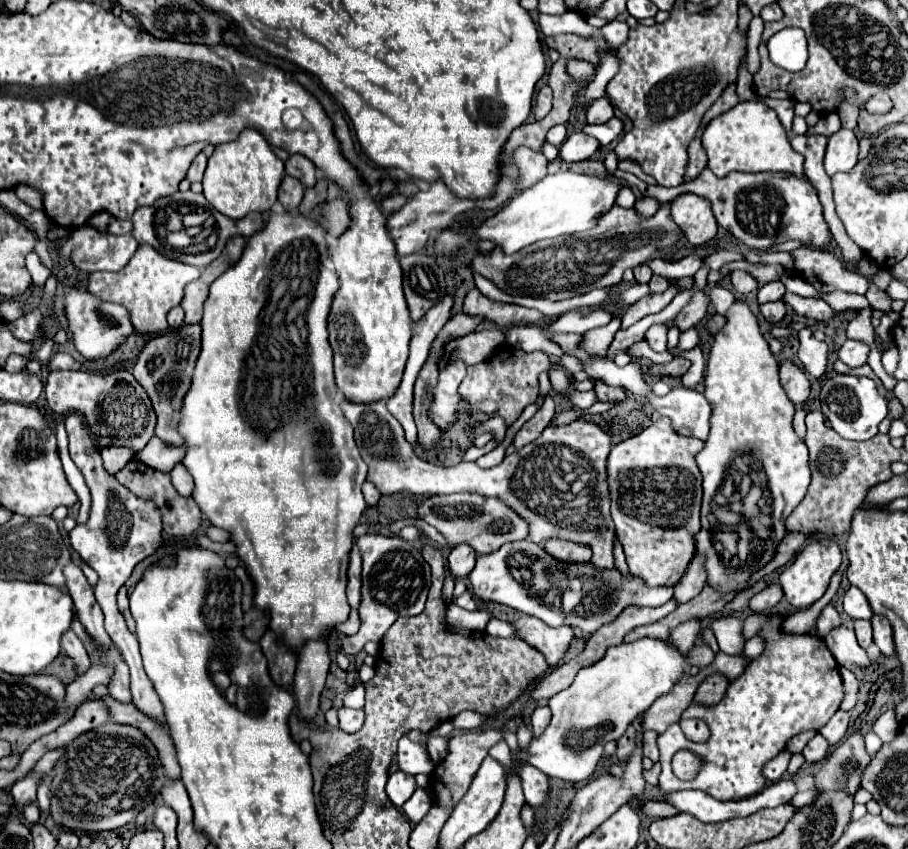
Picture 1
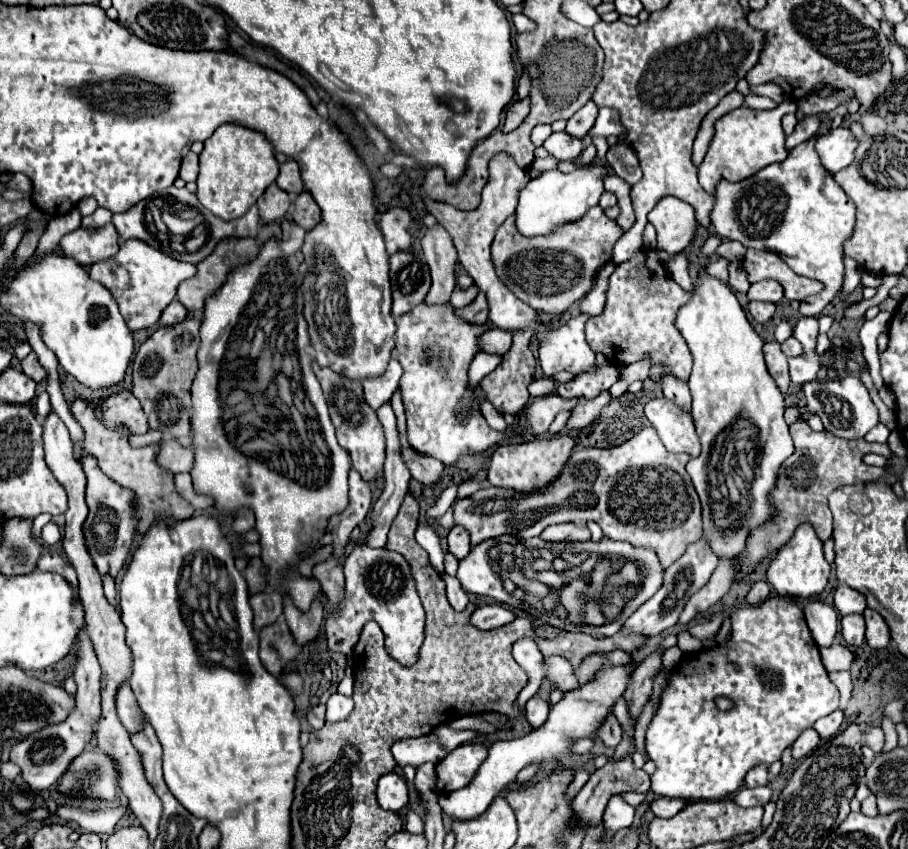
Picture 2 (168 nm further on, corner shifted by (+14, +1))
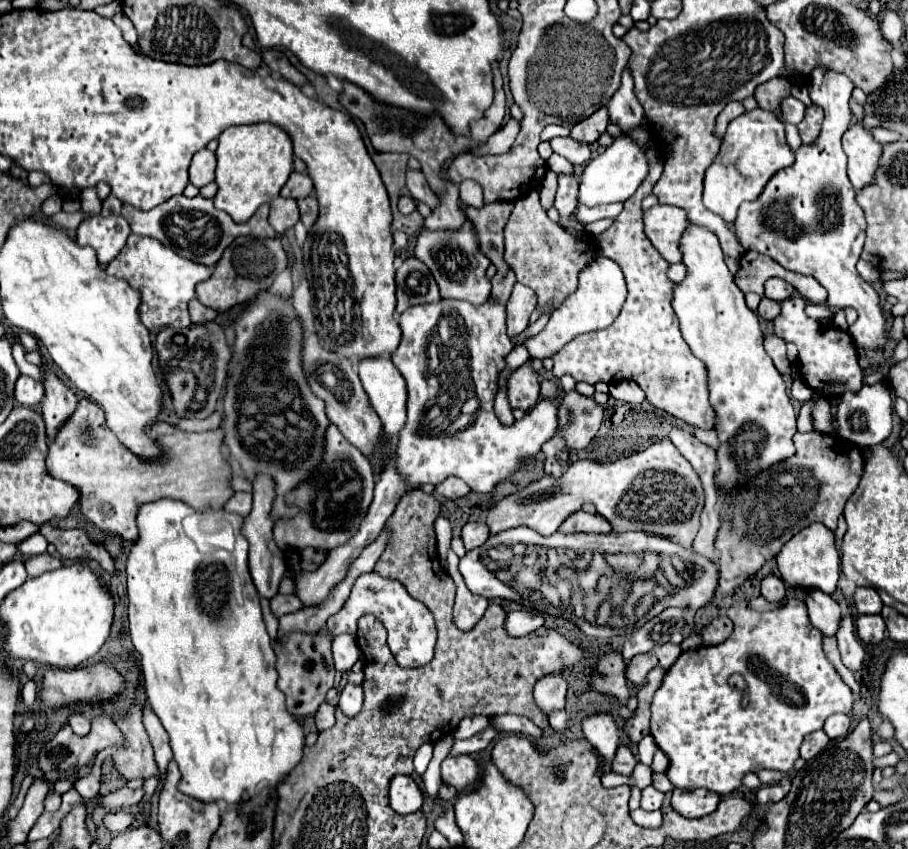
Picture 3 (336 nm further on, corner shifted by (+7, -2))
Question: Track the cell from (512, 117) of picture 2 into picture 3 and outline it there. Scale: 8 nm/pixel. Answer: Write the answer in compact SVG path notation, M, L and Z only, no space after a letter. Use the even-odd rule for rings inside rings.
M509 119L499 131L495 131L489 141L481 147L477 147L473 153L475 155L499 155L499 153L505 153L517 139L517 133L521 129L521 123L515 121L515 119Z

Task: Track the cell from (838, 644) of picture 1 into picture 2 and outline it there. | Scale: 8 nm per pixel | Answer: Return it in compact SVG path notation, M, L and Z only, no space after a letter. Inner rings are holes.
M810 600L804 606L804 614L816 644L832 646L838 632L838 612L820 600Z

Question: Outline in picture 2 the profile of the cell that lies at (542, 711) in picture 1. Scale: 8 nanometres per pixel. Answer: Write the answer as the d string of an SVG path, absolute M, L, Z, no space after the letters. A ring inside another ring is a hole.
M534 694L528 702L526 702L526 720L532 724L532 728L540 728L550 714L550 706L548 700L544 700L540 694Z

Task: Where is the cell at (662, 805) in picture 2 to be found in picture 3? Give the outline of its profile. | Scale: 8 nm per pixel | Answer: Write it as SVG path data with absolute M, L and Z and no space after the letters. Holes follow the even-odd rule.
M693 789L693 791L673 791L673 799L671 799L671 807L673 811L677 811L683 817L703 817L715 811L719 803L719 795L715 795L713 791L707 789Z

